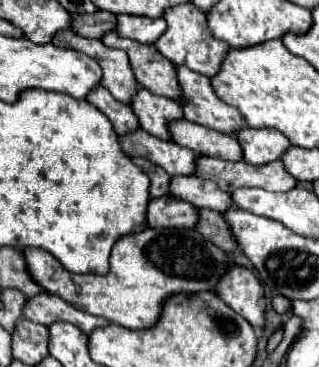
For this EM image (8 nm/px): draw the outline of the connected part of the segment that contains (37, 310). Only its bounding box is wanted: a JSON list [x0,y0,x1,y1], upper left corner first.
[25,293,109,335]

